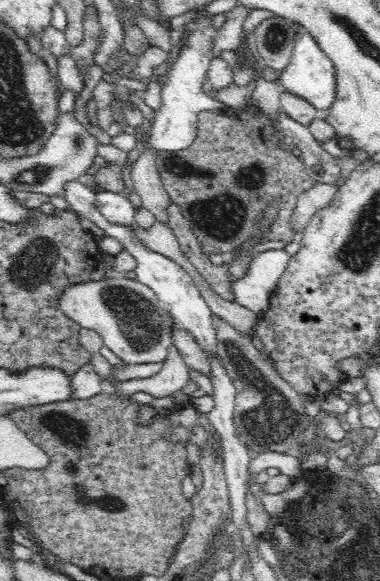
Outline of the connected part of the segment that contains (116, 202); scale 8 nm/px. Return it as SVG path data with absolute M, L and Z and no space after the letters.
M101 191L96 194L99 212L112 224L119 227L135 227L140 214L135 211L128 197L113 191Z

